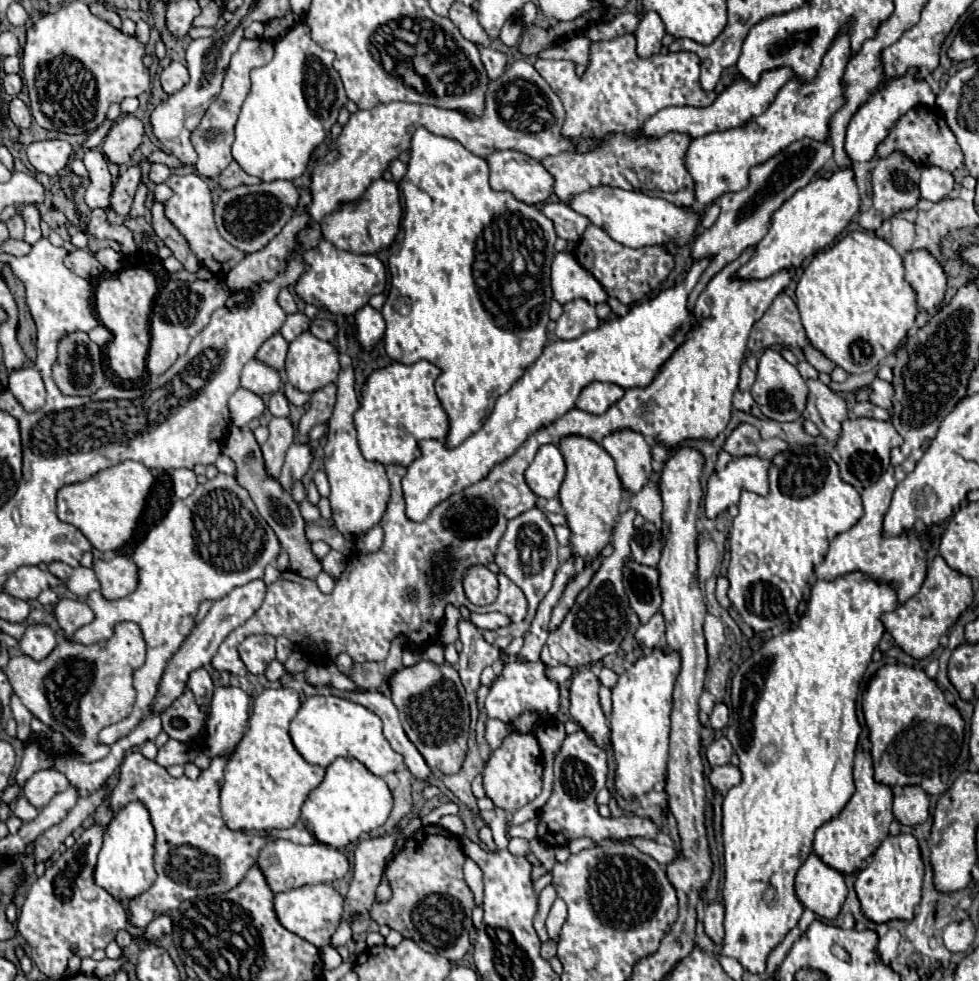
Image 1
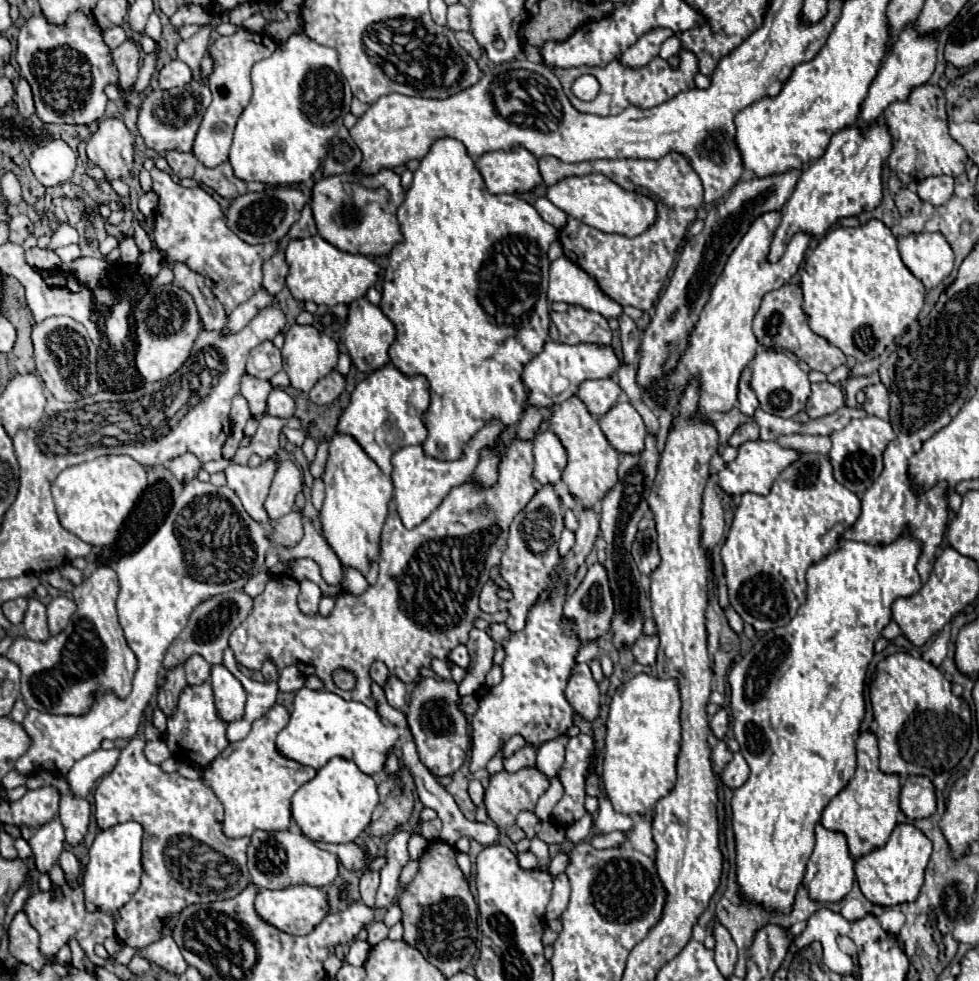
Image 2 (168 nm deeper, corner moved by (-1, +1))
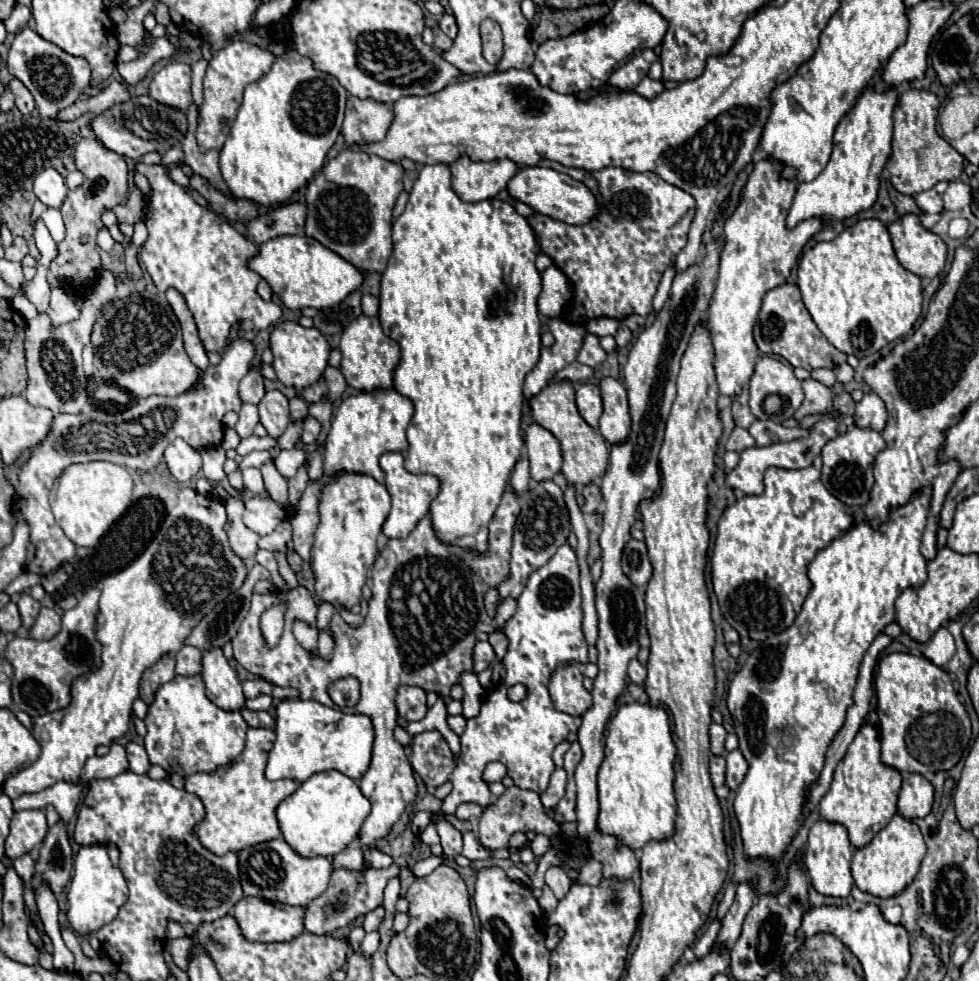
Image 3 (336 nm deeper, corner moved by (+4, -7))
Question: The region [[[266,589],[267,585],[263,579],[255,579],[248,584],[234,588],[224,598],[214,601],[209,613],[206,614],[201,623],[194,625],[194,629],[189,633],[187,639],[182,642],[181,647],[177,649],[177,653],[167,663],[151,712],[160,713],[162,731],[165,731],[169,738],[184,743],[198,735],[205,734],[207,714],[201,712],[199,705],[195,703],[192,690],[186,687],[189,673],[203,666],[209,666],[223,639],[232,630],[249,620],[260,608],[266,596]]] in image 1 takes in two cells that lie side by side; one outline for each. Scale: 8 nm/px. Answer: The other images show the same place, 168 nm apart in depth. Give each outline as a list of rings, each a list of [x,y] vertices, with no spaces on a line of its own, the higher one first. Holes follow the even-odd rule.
[[[255,579],[252,582],[248,582],[248,584],[234,588],[224,598],[214,601],[213,607],[209,609],[209,613],[206,614],[201,623],[194,625],[194,629],[189,633],[187,639],[182,642],[181,647],[177,649],[177,653],[167,663],[166,671],[162,675],[154,704],[151,707],[151,712],[162,713],[162,711],[172,705],[173,701],[176,701],[176,698],[184,694],[189,673],[203,666],[209,666],[223,639],[232,630],[249,620],[260,608],[266,596],[266,589],[267,585],[263,579]]]
[[[185,687],[184,694],[160,713],[160,718],[162,731],[181,743],[205,734],[207,714],[201,712],[189,687]]]

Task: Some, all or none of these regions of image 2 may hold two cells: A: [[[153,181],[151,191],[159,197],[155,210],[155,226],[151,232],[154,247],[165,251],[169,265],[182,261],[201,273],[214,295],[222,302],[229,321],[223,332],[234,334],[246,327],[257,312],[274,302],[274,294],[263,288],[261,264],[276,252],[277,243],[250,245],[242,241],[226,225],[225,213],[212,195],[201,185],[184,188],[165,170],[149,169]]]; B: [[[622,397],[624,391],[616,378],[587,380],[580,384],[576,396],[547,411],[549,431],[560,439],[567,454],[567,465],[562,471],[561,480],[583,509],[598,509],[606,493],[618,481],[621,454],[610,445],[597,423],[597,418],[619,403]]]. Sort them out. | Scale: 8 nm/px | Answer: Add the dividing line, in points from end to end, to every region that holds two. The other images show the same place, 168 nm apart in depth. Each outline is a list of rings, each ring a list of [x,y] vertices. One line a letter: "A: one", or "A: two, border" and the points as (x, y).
A: two, border (262, 288), (256, 290), (228, 313)
B: two, border (574, 396), (585, 407), (596, 418)

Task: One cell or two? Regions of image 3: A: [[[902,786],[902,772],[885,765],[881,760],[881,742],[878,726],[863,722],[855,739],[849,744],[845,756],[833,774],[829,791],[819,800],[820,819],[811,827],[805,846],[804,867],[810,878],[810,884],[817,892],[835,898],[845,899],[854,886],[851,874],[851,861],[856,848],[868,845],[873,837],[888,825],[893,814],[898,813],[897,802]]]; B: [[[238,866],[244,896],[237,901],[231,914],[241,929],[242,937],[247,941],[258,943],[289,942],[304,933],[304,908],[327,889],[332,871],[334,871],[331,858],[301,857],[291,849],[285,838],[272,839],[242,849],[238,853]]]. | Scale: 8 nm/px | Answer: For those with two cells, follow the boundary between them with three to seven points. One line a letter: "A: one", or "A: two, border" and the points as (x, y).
A: two, border (821, 818), (830, 822), (839, 822), (846, 829), (847, 836), (855, 848)
B: two, border (244, 896), (260, 896), (271, 902), (280, 902), (303, 908)

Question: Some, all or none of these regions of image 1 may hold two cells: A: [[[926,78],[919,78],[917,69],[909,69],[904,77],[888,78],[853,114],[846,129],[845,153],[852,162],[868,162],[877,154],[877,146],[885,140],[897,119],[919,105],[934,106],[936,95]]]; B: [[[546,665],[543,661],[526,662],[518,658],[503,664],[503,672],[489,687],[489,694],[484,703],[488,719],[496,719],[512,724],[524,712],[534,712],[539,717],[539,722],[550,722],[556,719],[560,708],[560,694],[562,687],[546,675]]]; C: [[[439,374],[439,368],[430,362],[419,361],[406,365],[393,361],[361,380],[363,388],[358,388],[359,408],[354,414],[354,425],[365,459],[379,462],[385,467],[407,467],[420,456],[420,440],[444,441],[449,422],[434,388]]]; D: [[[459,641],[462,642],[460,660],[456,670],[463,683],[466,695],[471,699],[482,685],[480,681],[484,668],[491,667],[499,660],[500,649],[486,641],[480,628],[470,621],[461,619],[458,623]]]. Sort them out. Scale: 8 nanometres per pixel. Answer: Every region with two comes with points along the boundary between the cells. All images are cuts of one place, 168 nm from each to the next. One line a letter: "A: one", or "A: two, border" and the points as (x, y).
A: one
B: one
C: one
D: one

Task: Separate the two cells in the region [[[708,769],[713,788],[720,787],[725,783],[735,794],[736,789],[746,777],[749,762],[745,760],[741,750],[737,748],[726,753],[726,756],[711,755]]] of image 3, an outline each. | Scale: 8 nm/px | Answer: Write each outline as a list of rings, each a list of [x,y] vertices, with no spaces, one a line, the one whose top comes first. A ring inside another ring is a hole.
[[[738,748],[726,753],[724,758],[726,762],[726,785],[735,794],[736,789],[746,777],[749,762],[745,760],[743,753]]]
[[[711,755],[708,769],[713,788],[726,784],[726,762],[724,756]]]

